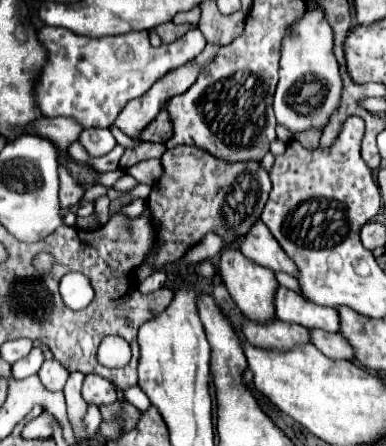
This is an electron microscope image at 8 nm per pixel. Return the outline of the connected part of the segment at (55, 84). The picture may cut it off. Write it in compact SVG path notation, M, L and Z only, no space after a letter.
M43 26L41 30L37 30L37 38L47 50L47 62L41 68L33 88L33 96L37 100L41 114L45 118L57 118L57 116L73 118L83 128L109 128L129 100L143 96L155 84L155 80L159 80L169 70L179 68L187 60L195 58L199 52L203 52L207 44L205 36L197 28L189 30L185 36L181 36L171 44L161 44L159 48L153 48L149 44L147 32L127 32L127 36L109 36L109 38L93 40L93 38L77 36L67 28Z

